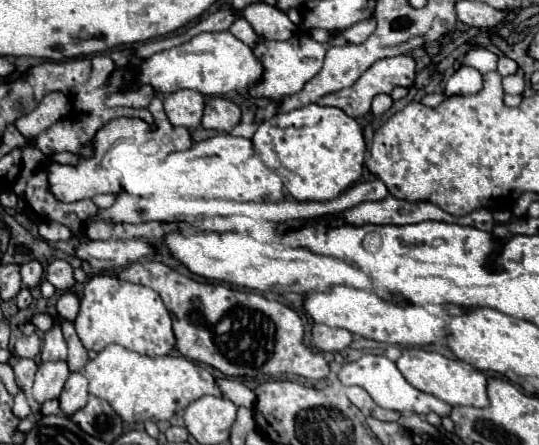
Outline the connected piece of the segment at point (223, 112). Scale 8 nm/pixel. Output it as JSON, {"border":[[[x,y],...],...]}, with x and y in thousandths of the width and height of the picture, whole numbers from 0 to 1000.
{"border":[[[390,220],[382,229],[375,283],[408,292],[408,297],[429,299],[430,288],[445,274],[445,243],[416,220]]]}

